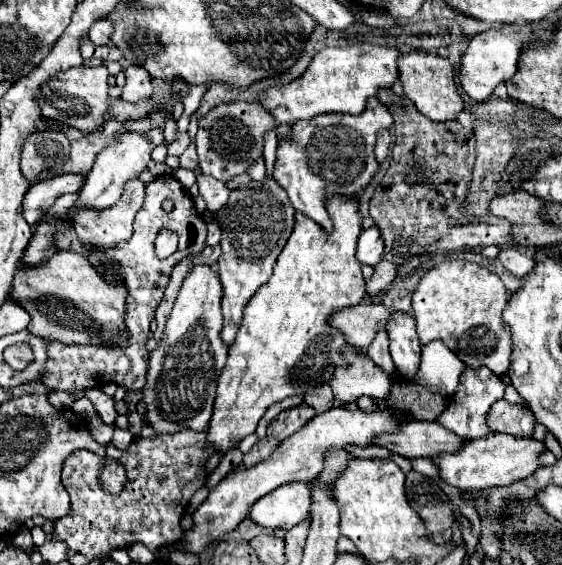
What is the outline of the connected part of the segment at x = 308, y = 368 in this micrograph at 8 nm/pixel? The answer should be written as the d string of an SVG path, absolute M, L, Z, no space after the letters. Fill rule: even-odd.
M328 194L324 200L332 200L330 202L332 206L328 206L326 202L326 208L334 224L332 234L320 230L322 226L316 224L312 218L296 212L294 232L288 238L282 254L274 264L272 278L268 280L266 286L262 286L254 294L254 298L244 308L244 320L230 346L226 366L218 378L214 414L206 430L208 446L212 446L212 450L218 454L226 454L228 450L236 448L240 440L244 440L248 434L254 434L260 418L274 402L284 400L288 396L296 396L296 392L306 394L316 386L328 384L334 374L334 368L344 364L340 348L344 348L346 340L336 328L328 326L328 316L334 310L360 304L366 294L364 276L360 270L360 262L356 258L356 242L362 232L360 198Z

